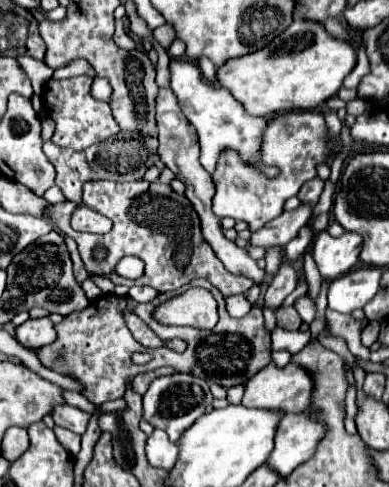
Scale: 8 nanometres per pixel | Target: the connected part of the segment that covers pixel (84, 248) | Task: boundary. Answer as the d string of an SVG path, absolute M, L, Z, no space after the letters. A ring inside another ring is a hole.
M108 180L86 182L82 204L88 208L94 208L96 212L108 216L114 222L116 228L112 228L112 232L108 232L108 238L100 236L100 234L82 234L82 232L76 232L70 228L70 216L76 210L74 202L62 202L56 206L50 206L50 214L54 218L56 230L76 240L80 256L82 256L88 272L92 272L92 274L106 272L106 276L110 276L110 280L116 284L152 286L158 292L178 290L180 286L186 286L194 278L206 278L224 296L244 294L248 288L254 286L254 282L250 278L232 276L224 268L224 264L212 252L210 244L204 242L204 238L202 238L200 218L196 216L196 210L188 202L188 198L182 194L176 194L170 188L170 184L160 184L160 182L152 184L146 180L138 180L138 182L108 182ZM96 246L106 248L106 258L100 262L96 262L96 258L92 254ZM124 256L136 256L144 262L144 274L138 280L128 280L128 278L122 278L114 272L114 266Z

